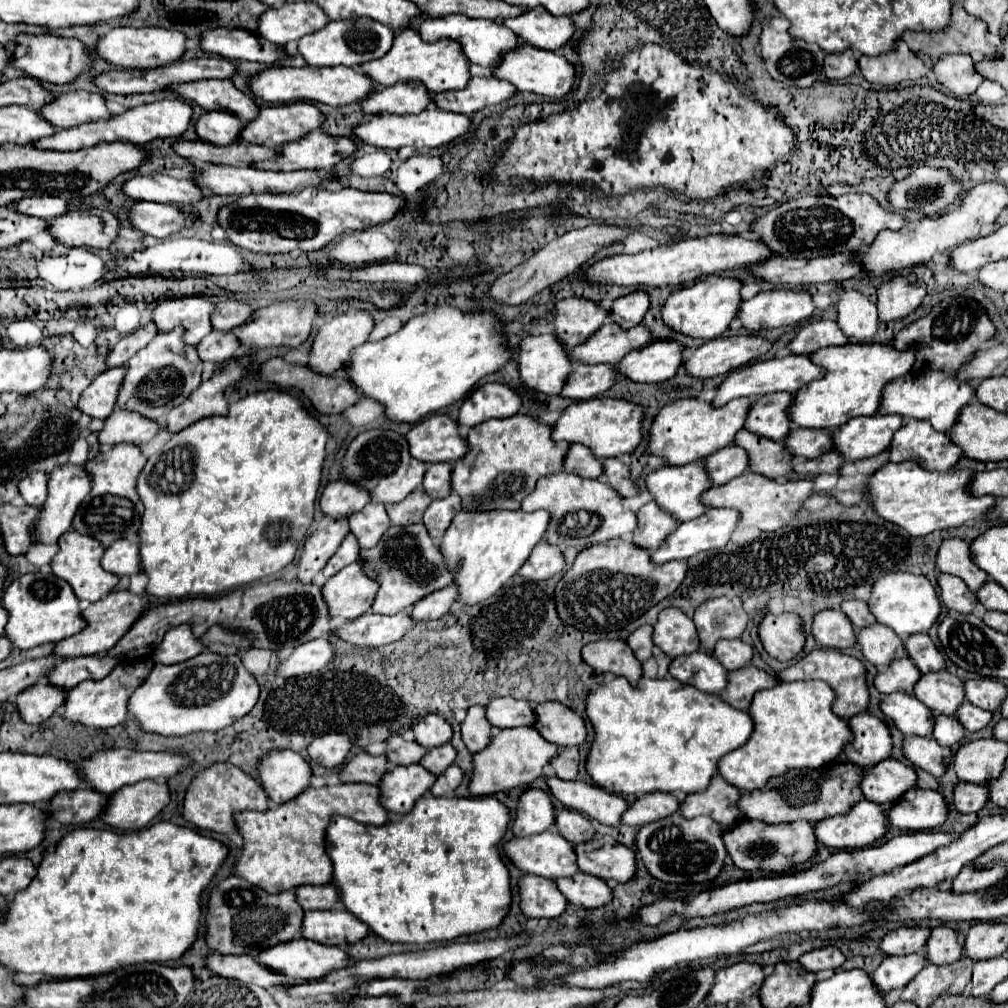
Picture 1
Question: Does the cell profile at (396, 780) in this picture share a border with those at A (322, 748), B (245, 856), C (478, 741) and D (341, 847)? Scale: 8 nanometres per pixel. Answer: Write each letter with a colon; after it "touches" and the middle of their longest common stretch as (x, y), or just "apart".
A: apart
B: touches (380, 803)
C: apart
D: touches (411, 808)

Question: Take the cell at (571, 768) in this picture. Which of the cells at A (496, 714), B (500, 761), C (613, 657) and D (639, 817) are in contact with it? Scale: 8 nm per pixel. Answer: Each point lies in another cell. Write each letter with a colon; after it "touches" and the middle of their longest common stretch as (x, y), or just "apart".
A: apart
B: touches (554, 755)
C: apart
D: apart

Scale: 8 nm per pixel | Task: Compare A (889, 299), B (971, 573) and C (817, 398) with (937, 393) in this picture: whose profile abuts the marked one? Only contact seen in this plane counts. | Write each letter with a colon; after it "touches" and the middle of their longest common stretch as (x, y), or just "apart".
A: apart
B: apart
C: touches (887, 384)

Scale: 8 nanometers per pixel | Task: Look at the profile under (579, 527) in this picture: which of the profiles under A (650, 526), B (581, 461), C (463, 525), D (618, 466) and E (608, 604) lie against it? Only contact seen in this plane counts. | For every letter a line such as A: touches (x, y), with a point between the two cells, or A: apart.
A: touches (637, 522)
B: touches (581, 475)
C: touches (544, 510)
D: touches (610, 486)
E: touches (600, 543)

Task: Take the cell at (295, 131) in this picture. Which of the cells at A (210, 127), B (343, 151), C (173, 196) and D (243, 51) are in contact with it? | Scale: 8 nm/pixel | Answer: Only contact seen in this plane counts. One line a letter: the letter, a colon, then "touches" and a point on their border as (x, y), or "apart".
A: touches (241, 129)
B: touches (296, 139)
C: apart
D: apart

